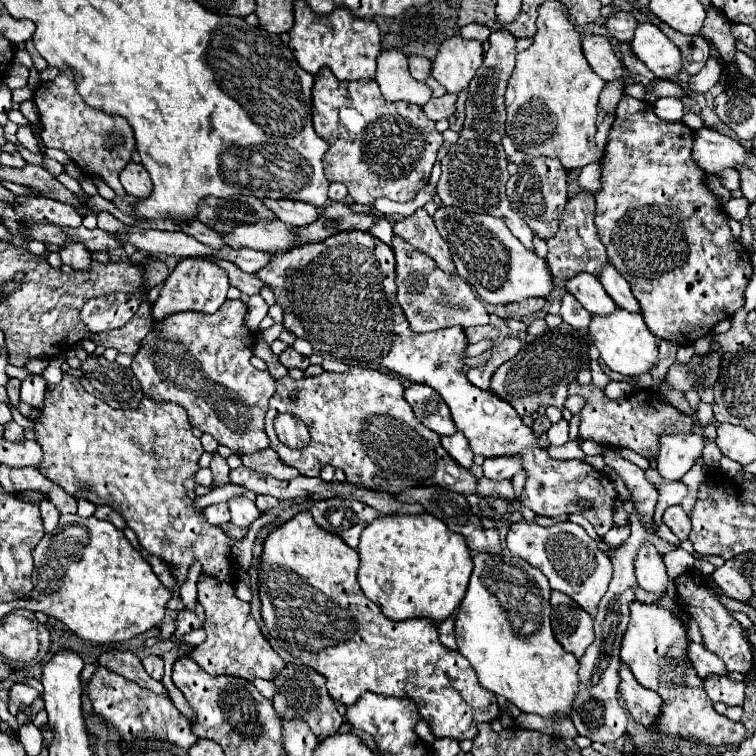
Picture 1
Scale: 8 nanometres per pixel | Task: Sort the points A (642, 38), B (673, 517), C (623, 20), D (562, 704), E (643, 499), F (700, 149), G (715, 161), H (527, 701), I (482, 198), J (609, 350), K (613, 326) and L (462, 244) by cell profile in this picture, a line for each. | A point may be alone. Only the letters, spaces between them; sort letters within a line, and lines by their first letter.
A
B
C
D H
E
F G
I
J K
L

